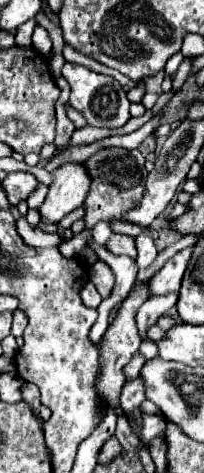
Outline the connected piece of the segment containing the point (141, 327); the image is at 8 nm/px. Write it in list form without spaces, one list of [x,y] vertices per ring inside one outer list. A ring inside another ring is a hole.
[[[166,293],[162,297],[150,297],[136,315],[136,323],[142,340],[146,339],[148,328],[156,324],[156,319],[166,315],[172,307],[176,307],[178,293]]]

